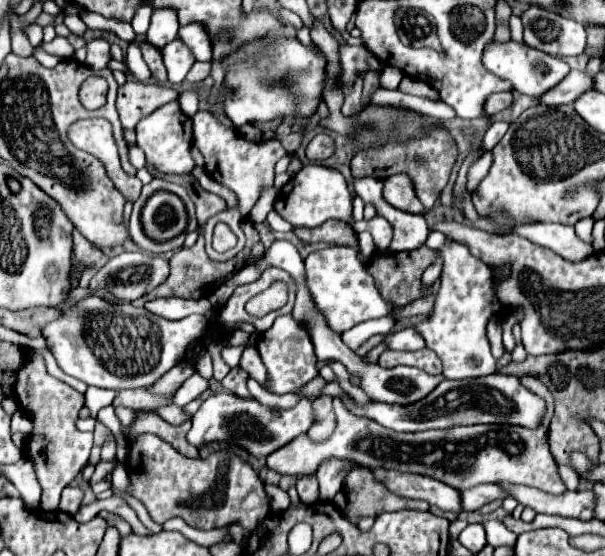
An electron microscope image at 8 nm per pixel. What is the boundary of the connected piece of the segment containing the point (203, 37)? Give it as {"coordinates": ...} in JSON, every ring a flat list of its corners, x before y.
{"coordinates":[[188,23,184,25,184,43,192,49,198,61,210,61,212,59,212,43,206,27,202,23]]}

